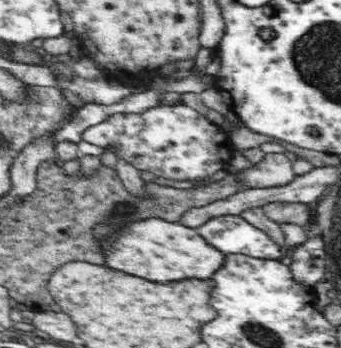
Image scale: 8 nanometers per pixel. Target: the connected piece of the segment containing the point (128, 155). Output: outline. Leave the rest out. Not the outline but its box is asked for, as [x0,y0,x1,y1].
[82,102,235,182]

